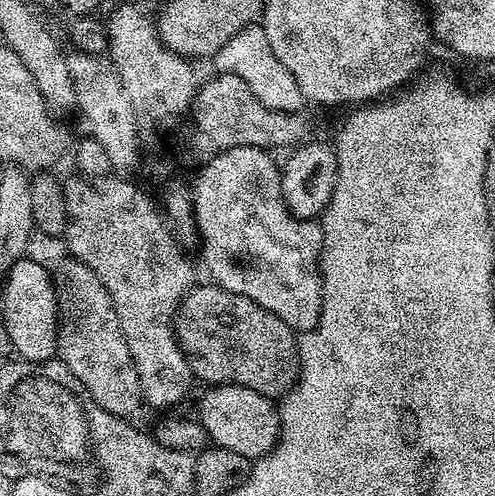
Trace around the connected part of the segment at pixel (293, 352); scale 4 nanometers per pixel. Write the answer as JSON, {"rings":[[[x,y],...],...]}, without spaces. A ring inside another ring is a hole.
{"rings":[[[192,286],[177,310],[177,342],[187,360],[188,372],[194,378],[196,375],[203,385],[248,387],[268,397],[286,395],[297,378],[297,339],[291,328],[248,299],[222,291],[220,287],[202,286]]]}

